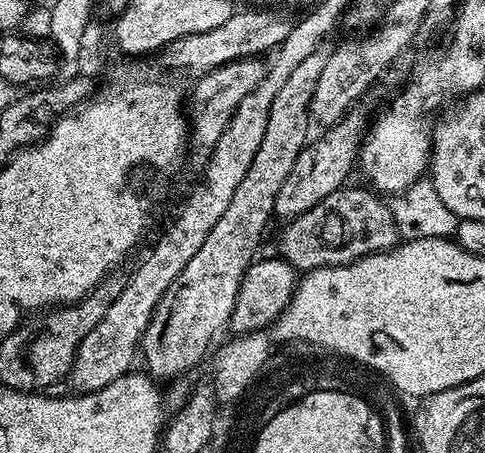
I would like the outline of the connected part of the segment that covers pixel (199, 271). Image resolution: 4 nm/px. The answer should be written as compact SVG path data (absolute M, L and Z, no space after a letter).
M325 45L320 46L316 51L306 57L299 66L290 74L286 84L279 89L271 105L265 135L262 144L259 145L255 157L247 171L245 177L235 193L233 199L223 213L221 219L215 223L207 239L195 253L191 261L185 265L185 269L171 283L167 291L162 296L161 301L155 307L151 315L150 323L146 327L141 340L141 357L145 359L146 370L157 379L161 377L175 377L187 369L193 368L205 355L213 337L219 329L225 327L230 322L233 305L236 304L237 293L244 273L254 263L256 251L265 233L265 227L269 219L273 217L275 197L281 189L285 179L289 177L291 168L295 164L300 151L309 141L309 125L311 126L310 105L313 93L316 91L317 81L320 80L321 73L325 71L325 66L329 63L333 49Z

